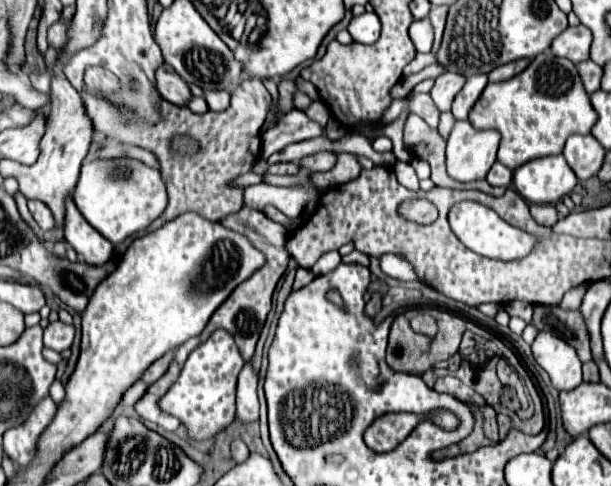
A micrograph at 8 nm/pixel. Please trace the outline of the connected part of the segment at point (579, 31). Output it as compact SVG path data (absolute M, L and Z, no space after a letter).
M575 25L567 27L555 41L551 43L551 51L557 57L567 57L575 65L581 61L589 59L589 49L591 49L593 35L585 25Z

